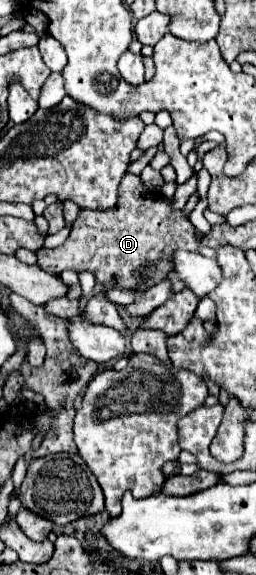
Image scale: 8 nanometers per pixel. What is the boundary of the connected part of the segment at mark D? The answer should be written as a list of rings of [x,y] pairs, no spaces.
[[[125,173],[117,205],[105,211],[81,209],[67,241],[55,249],[39,249],[37,265],[53,275],[65,269],[91,271],[105,287],[145,291],[171,273],[173,249],[195,251],[195,227],[181,211],[171,209],[171,201],[151,195],[137,175]]]

